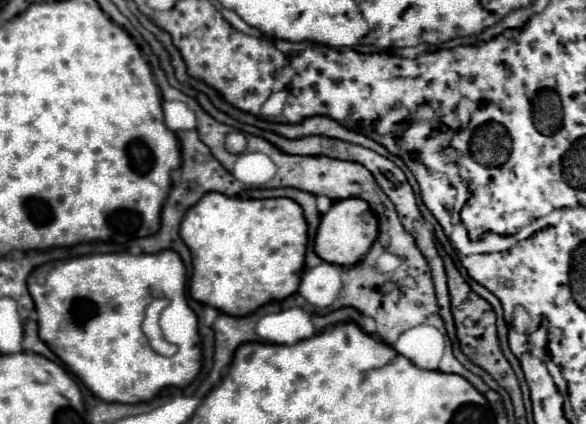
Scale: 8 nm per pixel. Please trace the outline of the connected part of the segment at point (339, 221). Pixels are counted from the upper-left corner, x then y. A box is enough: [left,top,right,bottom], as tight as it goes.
[314,197,378,267]

